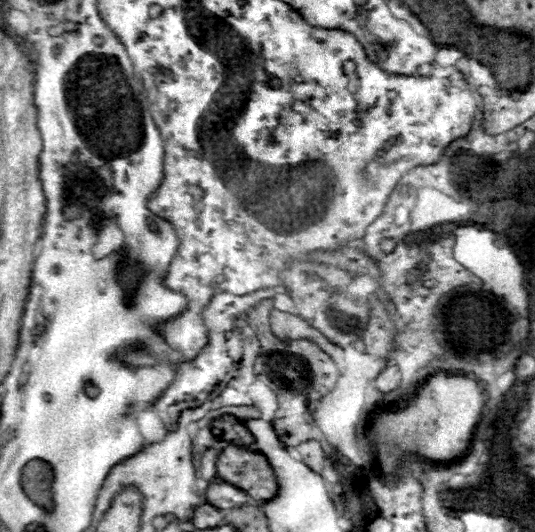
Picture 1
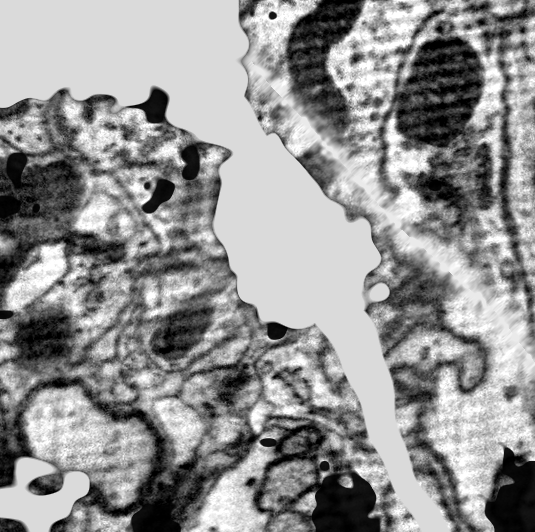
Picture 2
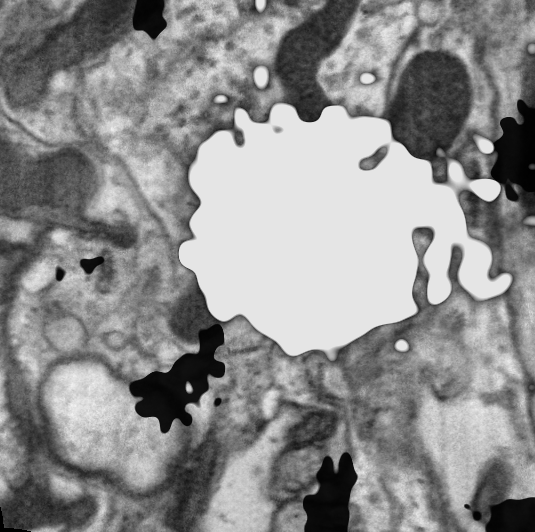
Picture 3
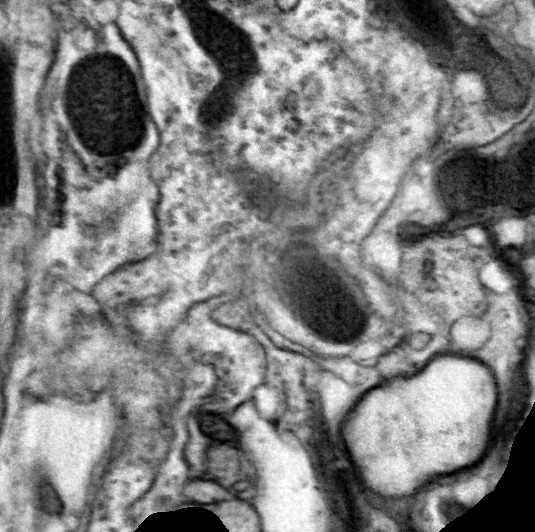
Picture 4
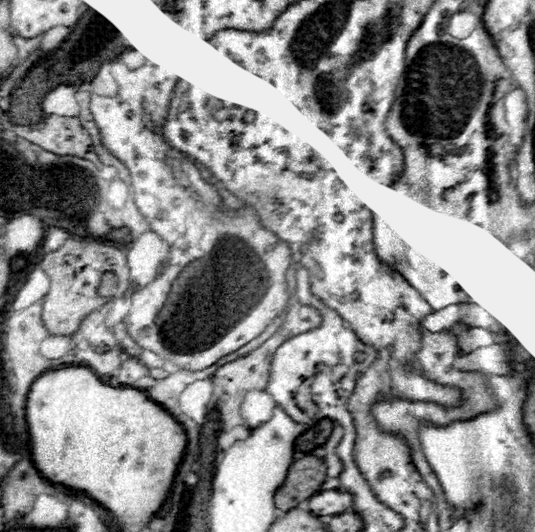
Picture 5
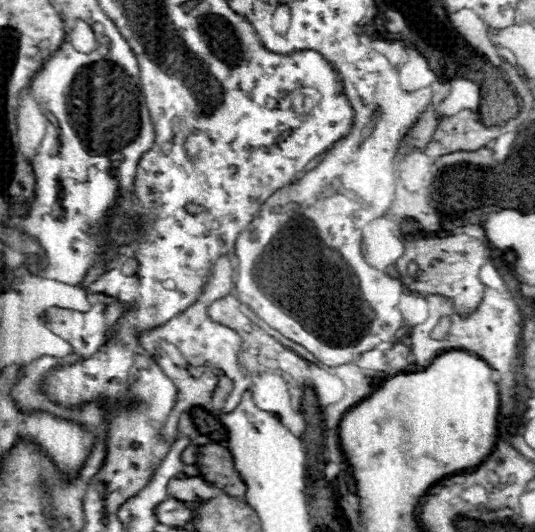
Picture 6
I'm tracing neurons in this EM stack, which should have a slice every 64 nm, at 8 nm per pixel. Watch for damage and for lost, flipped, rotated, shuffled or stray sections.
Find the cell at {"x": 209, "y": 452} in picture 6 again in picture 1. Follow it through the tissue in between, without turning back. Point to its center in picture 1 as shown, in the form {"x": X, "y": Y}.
{"x": 251, "y": 472}

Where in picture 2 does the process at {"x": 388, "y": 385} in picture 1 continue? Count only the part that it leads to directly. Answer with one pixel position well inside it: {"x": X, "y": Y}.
{"x": 127, "y": 395}

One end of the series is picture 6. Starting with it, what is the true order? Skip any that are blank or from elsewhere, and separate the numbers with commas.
6, 5, 4, 3, 2, 1

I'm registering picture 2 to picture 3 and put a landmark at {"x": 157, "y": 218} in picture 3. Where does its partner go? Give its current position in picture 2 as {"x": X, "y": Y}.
{"x": 151, "y": 229}

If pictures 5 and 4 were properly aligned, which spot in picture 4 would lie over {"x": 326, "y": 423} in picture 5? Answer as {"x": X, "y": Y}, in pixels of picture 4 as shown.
{"x": 201, "y": 413}

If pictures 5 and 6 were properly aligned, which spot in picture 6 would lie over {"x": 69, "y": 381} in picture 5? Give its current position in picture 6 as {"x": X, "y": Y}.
{"x": 455, "y": 367}

